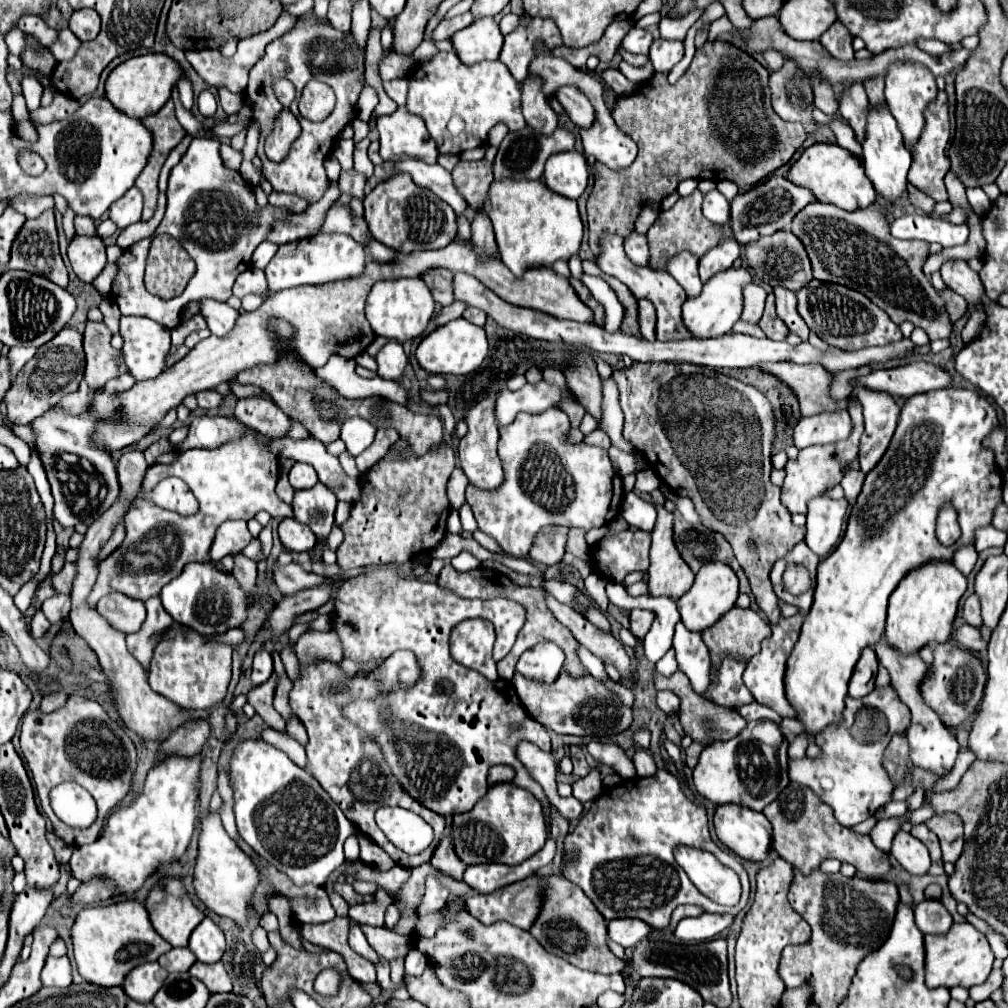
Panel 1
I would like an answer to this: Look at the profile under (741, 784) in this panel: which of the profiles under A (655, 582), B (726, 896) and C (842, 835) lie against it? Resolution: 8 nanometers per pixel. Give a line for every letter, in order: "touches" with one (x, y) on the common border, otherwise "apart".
A: apart
B: apart
C: touches (776, 797)

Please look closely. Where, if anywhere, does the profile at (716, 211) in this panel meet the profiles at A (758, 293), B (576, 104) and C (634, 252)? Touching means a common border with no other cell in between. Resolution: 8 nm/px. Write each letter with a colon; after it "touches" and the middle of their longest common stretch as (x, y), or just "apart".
A: apart
B: apart
C: apart

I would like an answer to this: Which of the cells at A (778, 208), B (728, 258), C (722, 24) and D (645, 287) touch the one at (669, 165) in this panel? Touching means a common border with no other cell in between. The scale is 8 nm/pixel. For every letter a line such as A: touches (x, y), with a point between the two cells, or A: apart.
A: touches (756, 184)
B: apart
C: touches (714, 40)
D: touches (602, 239)

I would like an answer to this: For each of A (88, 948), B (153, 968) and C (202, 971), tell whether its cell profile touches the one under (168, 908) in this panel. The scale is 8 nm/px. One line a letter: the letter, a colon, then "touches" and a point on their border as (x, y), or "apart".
A: touches (155, 929)
B: apart
C: apart

